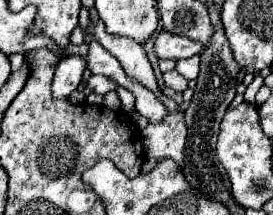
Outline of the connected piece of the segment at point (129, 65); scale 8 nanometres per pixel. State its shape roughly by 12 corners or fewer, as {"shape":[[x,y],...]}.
{"shape":[[101,20],[89,32],[111,52],[129,78],[157,90],[143,46],[105,34]]}

